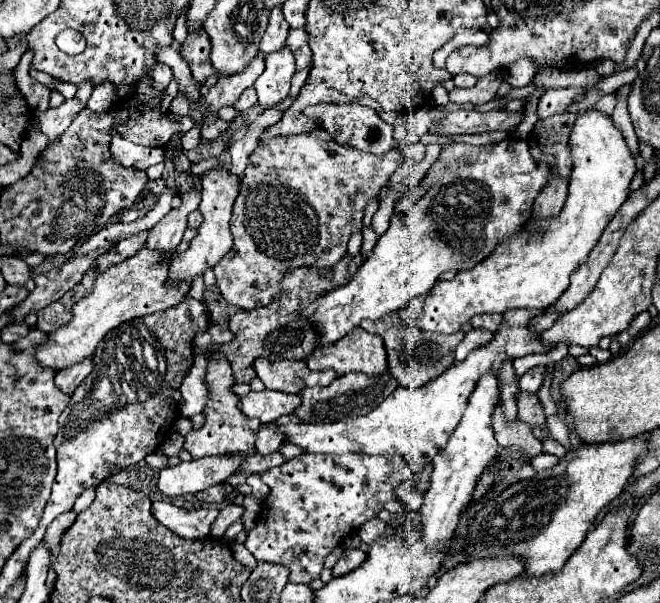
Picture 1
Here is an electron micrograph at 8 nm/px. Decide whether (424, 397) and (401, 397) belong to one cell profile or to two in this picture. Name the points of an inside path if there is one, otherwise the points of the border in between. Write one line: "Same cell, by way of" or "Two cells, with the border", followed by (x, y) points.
Same cell, by way of (412, 402)

